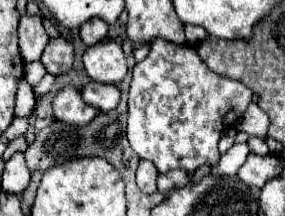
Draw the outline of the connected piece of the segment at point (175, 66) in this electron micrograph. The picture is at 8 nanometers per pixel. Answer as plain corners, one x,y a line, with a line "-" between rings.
154,38
150,42
150,52
142,62
136,62
132,70
132,84
128,92
128,126
126,136
130,138
132,150
144,158
154,162
160,174
166,174
168,170
184,168
192,172
198,168
198,164
218,164
220,152
218,152
218,140
226,128
232,128
244,114
252,100
252,90
246,88
238,80
230,80
226,76
220,76
202,62
202,58
196,54
196,48
188,44
174,44
166,42
162,38

